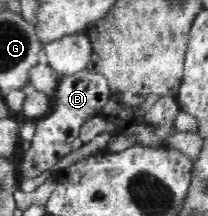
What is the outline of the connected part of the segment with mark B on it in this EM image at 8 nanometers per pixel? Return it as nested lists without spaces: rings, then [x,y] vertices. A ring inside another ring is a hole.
[[[90,68],[71,76],[63,76],[59,81],[55,94],[51,96],[50,110],[41,119],[35,121],[36,130],[31,147],[20,153],[19,164],[17,164],[20,178],[35,178],[49,168],[53,168],[65,154],[70,153],[73,140],[79,138],[81,126],[93,116],[100,115],[101,108],[111,96],[107,77]]]

